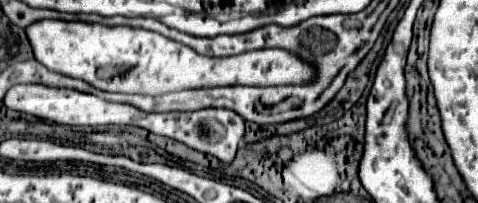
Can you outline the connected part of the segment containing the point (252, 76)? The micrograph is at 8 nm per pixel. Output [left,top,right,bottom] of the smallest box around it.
[27,20,317,96]

